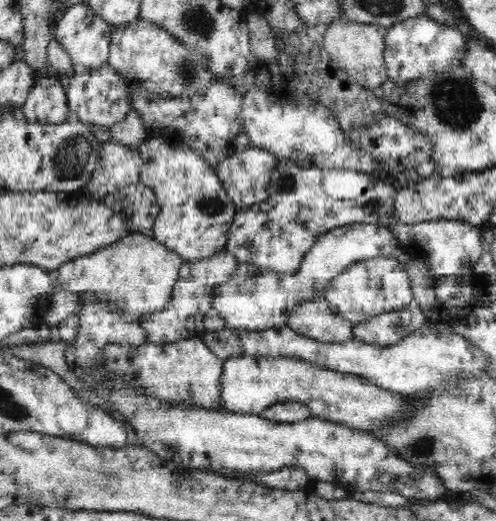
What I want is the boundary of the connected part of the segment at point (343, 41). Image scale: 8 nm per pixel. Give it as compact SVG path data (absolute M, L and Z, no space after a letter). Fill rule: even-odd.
M337 18L331 25L322 30L324 47L333 61L345 68L361 86L375 90L387 82L387 67L384 61L385 35L388 28L381 25L365 25Z

